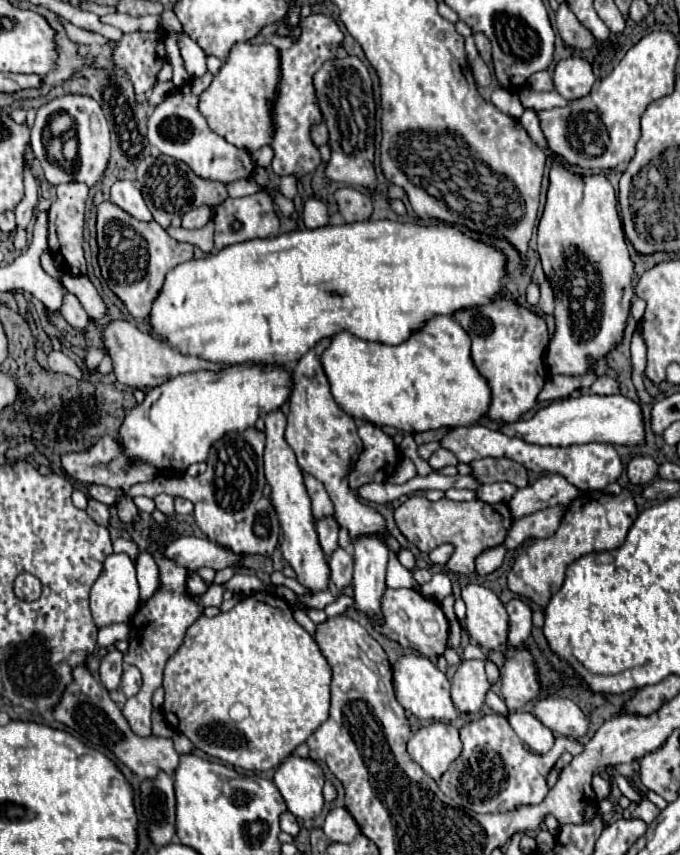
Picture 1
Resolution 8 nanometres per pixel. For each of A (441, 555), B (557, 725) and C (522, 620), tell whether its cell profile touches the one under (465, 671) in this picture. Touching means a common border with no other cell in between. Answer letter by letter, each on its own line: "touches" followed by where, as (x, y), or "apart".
A: apart
B: apart
C: apart

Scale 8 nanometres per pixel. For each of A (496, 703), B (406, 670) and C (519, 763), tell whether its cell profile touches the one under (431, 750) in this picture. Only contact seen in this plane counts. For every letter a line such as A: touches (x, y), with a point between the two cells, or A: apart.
A: apart
B: touches (441, 721)
C: touches (457, 757)

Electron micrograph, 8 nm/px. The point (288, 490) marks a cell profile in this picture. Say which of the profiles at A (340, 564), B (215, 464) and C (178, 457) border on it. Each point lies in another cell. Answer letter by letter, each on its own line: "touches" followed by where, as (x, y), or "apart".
A: touches (329, 570)
B: touches (277, 519)
C: touches (271, 411)

